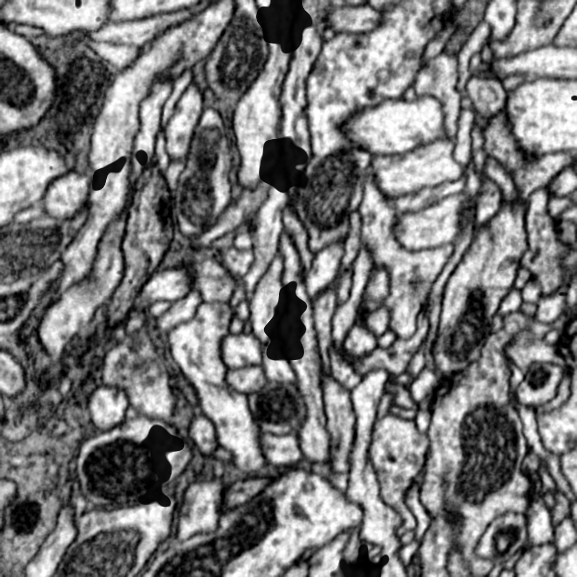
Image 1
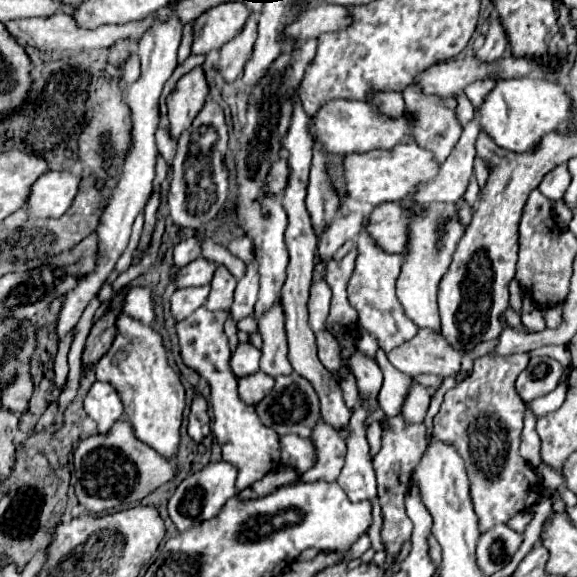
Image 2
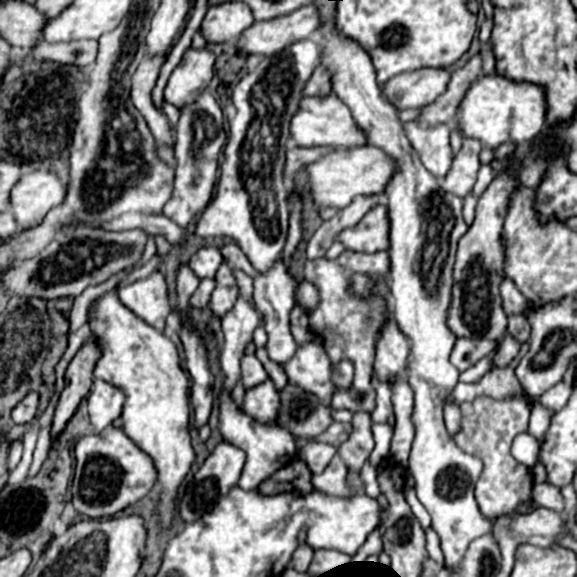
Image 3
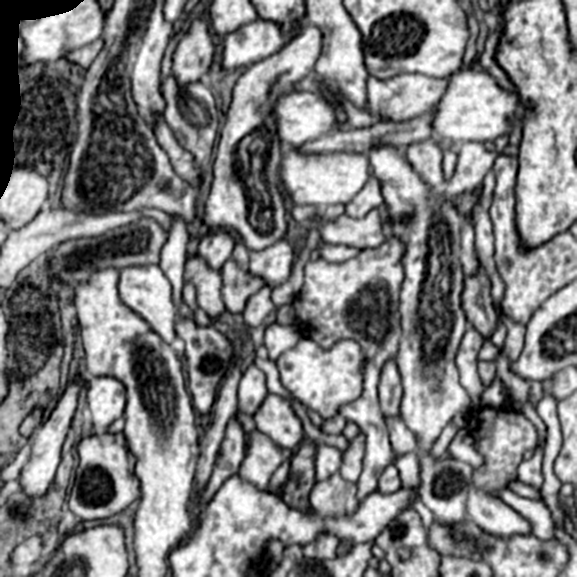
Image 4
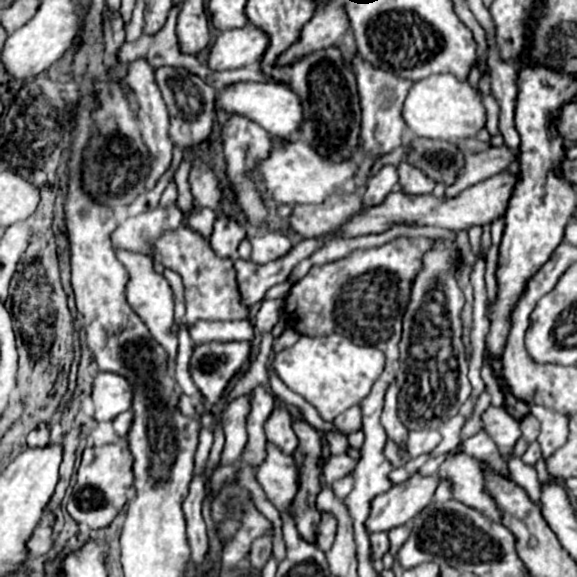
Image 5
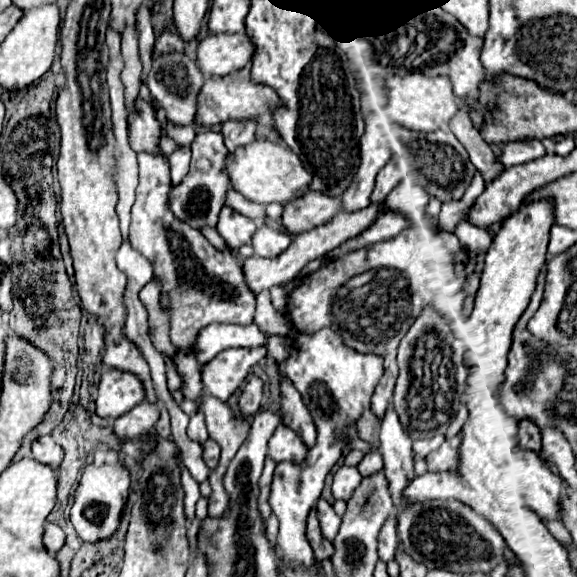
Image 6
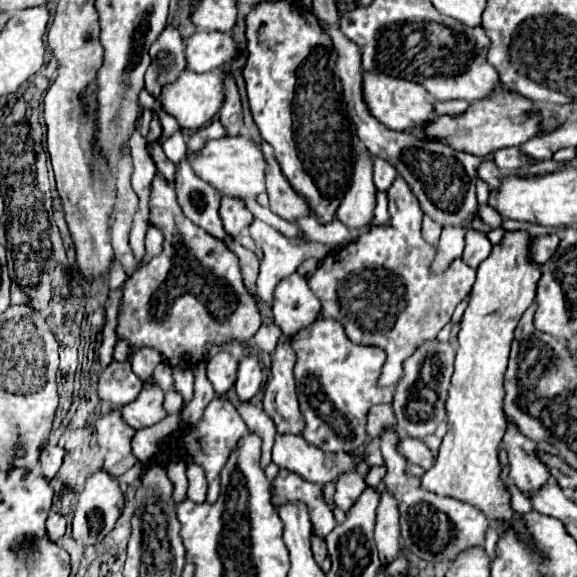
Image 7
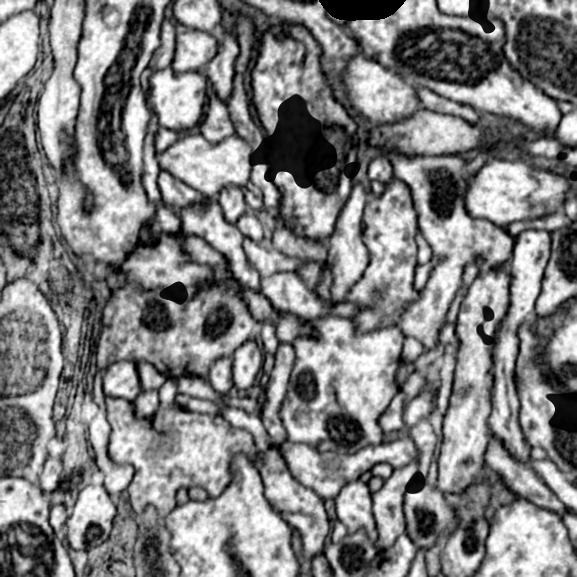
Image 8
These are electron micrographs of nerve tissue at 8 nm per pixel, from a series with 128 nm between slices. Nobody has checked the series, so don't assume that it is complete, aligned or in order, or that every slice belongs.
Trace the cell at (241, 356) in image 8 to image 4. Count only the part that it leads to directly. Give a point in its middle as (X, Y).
(232, 452)

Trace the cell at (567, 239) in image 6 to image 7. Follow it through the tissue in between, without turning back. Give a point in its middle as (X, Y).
(542, 248)

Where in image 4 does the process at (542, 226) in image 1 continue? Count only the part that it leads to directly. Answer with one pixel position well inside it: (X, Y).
(531, 277)

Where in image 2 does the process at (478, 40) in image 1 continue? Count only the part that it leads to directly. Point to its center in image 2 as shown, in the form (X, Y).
(465, 110)

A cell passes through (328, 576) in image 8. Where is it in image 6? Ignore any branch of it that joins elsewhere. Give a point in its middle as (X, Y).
(323, 551)

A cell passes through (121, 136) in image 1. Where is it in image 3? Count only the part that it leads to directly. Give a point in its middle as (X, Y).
(223, 23)

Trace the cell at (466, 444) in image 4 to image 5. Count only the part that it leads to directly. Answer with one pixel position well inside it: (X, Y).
(419, 442)

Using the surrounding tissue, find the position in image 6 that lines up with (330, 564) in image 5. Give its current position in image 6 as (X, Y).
(331, 568)

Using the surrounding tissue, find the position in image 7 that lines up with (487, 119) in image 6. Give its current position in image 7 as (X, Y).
(488, 123)

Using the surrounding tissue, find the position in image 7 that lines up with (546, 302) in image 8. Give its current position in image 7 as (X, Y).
(546, 302)

